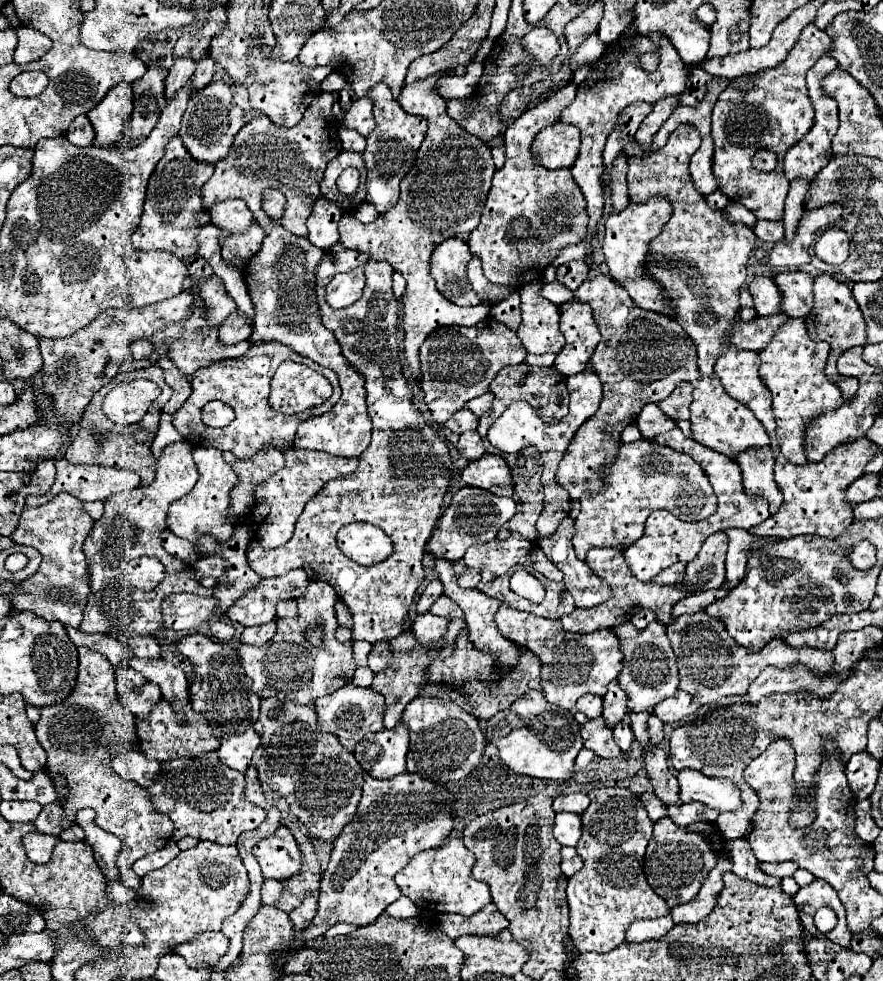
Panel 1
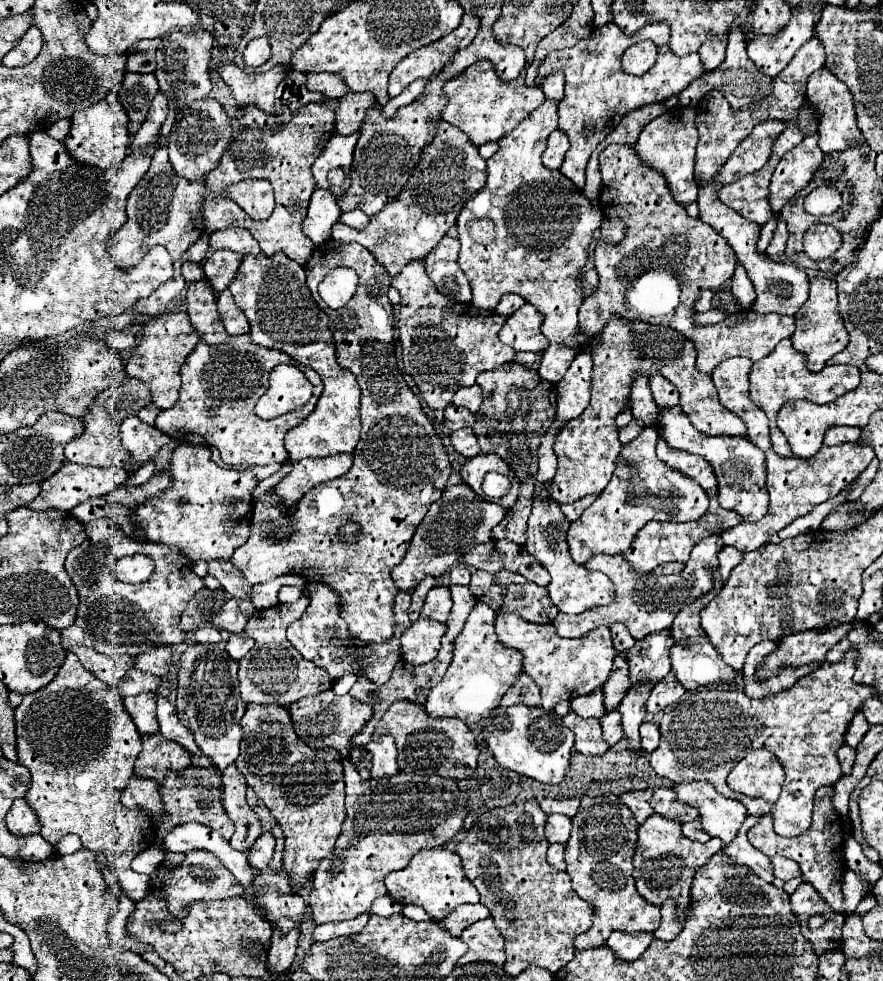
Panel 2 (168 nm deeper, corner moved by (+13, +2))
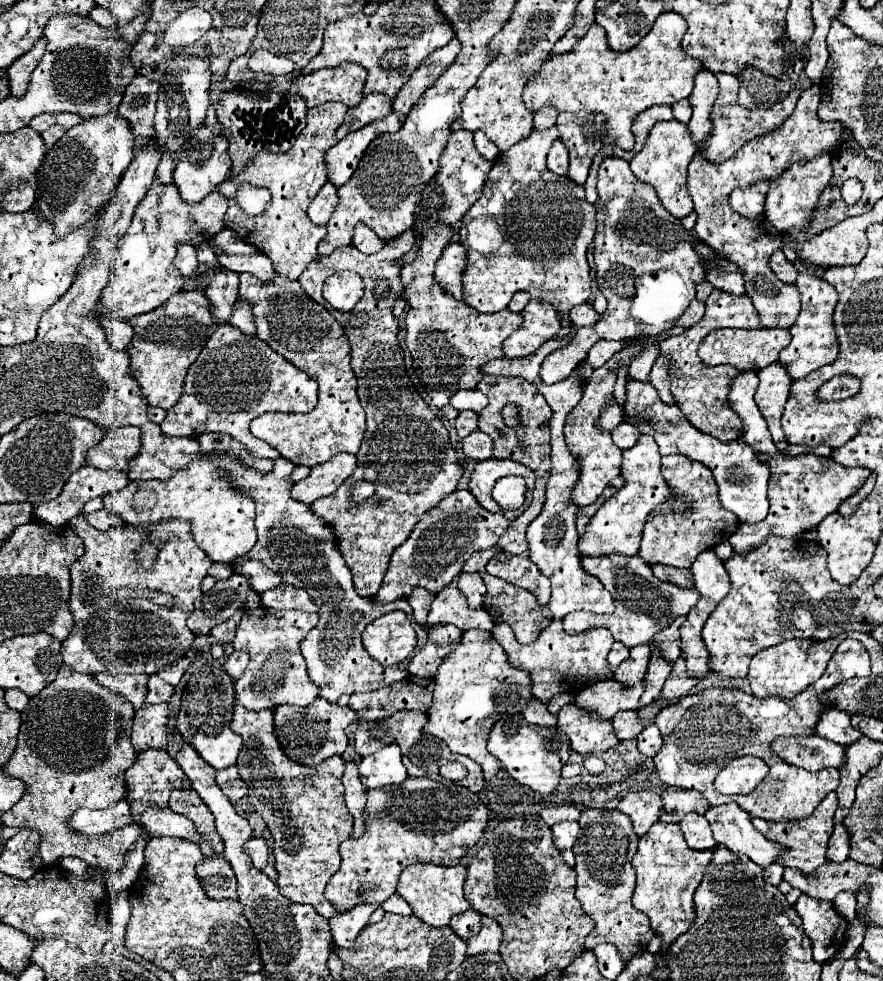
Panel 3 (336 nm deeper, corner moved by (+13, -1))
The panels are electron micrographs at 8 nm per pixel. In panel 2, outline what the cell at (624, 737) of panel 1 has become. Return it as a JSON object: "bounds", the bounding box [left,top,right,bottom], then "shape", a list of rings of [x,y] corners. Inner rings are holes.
{"bounds":[601,711,623,745],"shape":[[[609,711],[605,717],[601,717],[603,725],[603,739],[613,745],[623,737],[623,727],[621,727],[621,715],[617,711]]]}

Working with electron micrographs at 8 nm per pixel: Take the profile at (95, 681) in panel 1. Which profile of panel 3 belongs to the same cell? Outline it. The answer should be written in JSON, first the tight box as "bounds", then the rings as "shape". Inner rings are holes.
{"bounds":[1,664,141,870],"shape":[[[65,664],[49,686],[45,686],[37,696],[29,698],[27,708],[21,712],[17,748],[3,768],[5,774],[23,780],[27,784],[27,792],[9,812],[1,816],[1,822],[13,828],[29,826],[39,830],[43,838],[39,856],[45,864],[57,864],[65,856],[79,856],[89,866],[99,866],[103,870],[121,870],[125,866],[125,854],[129,852],[129,846],[133,846],[133,842],[137,842],[137,838],[141,836],[141,824],[129,824],[121,828],[121,832],[83,836],[73,832],[73,828],[69,826],[69,818],[79,808],[109,808],[117,800],[125,798],[125,770],[129,770],[129,766],[133,766],[137,758],[137,752],[129,742],[133,716],[135,710],[133,704],[127,702],[127,698],[121,698],[119,694],[101,686],[95,676],[77,674]]]}

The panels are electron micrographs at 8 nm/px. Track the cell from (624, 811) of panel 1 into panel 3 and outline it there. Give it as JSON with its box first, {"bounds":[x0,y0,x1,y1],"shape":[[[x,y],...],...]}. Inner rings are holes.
{"bounds":[573,808,655,956],"shape":[[[585,808],[579,818],[581,838],[577,838],[573,846],[573,854],[577,854],[577,900],[583,910],[595,920],[593,932],[585,940],[585,948],[591,950],[597,944],[611,942],[615,944],[623,956],[633,956],[637,952],[645,952],[649,940],[655,936],[649,924],[649,918],[635,910],[631,904],[633,886],[635,886],[635,870],[631,866],[631,858],[637,852],[639,836],[629,822],[629,816],[619,810],[597,810]]]}

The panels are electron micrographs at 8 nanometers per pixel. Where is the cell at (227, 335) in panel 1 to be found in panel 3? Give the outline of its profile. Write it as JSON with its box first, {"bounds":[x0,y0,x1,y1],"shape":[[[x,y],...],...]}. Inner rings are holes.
{"bounds":[229,300,255,336],"shape":[[[237,300],[237,304],[233,306],[233,314],[229,318],[229,324],[239,328],[241,332],[253,336],[255,334],[255,324],[253,324],[253,314],[251,314],[251,306],[245,300]]]}

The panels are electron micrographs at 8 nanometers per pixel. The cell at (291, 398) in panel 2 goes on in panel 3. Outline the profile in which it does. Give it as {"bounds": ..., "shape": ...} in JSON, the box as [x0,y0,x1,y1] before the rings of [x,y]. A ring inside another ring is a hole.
{"bounds":[239,274,365,466],"shape":[[[241,274],[239,282],[239,298],[247,300],[257,316],[257,338],[319,384],[319,402],[313,412],[264,413],[251,422],[250,432],[275,446],[283,458],[301,466],[327,462],[339,452],[357,454],[365,432],[365,412],[359,404],[357,378],[349,364],[349,342],[339,322],[303,292],[299,280],[291,282],[285,274],[277,274],[273,282],[261,282],[253,274]]]}

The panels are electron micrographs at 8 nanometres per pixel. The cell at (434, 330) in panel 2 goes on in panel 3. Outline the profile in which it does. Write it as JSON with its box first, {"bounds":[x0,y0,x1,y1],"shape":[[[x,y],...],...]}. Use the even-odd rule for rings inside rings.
{"bounds":[401,224,521,408],"shape":[[[421,224],[421,250],[415,262],[401,268],[403,298],[409,304],[405,324],[405,342],[413,356],[413,368],[417,378],[425,384],[437,408],[449,404],[449,398],[459,390],[473,390],[481,382],[481,366],[493,358],[503,358],[503,340],[521,324],[521,314],[509,312],[507,308],[495,314],[481,314],[445,294],[441,286],[433,280],[435,262],[443,248],[449,244],[453,230],[449,226],[429,226]]]}

